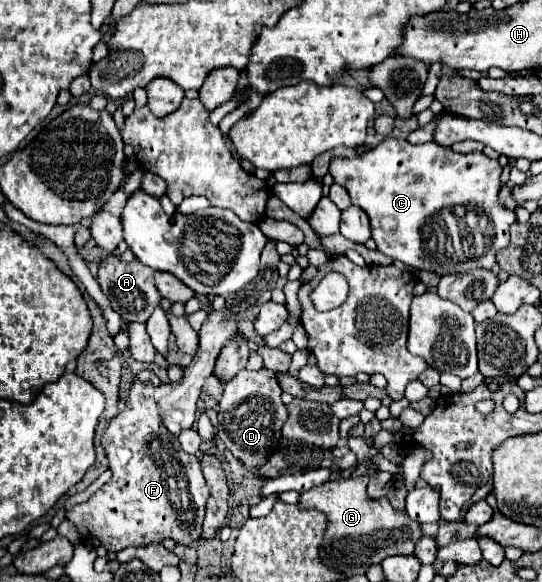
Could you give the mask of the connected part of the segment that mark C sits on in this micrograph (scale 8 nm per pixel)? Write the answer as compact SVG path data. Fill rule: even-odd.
M385 138L379 146L357 158L331 158L329 166L333 180L347 188L353 206L369 216L373 240L381 254L441 276L463 272L459 270L461 260L455 256L453 246L443 246L441 240L435 240L433 220L445 208L457 204L481 208L495 226L491 248L473 260L473 268L491 270L495 266L495 252L509 246L509 226L517 222L517 216L499 200L501 170L501 164L487 158L483 152L457 154L437 142L411 144L397 138Z

